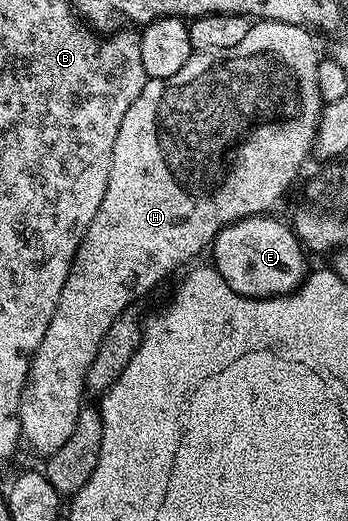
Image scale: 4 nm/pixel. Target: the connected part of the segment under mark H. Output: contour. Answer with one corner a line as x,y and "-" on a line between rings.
258,21
256,24
250,25
247,32
247,40
242,40
239,44
235,44
235,48
219,48
218,50
212,50
211,52
194,52
190,54
187,64
183,64
183,68
179,68
179,72
175,72
175,76
170,78
151,78
148,79
143,88
143,92
139,92
139,96
135,96
135,104
131,104
131,108
127,108
127,116
123,116
123,124
119,124
119,136
115,136
115,152
111,152
111,176
107,180
107,192
103,192
103,204
99,204
99,212
95,216
95,220
91,220
91,224
87,228
87,232
83,236
83,240
79,244
77,249
77,255
73,257
73,266
69,269
69,275
67,280
63,284
63,292
59,296
59,304
55,308
55,312
51,316
51,324
47,324
47,332
43,334
43,340
39,344
39,348
35,352
35,356
31,360
31,368
29,369
29,375
25,381
25,391
21,397
21,436
24,445
29,445
31,449
38,450
41,456
48,456
54,454
59,448
63,448
63,444
67,440
67,436
71,436
71,431
75,429
75,420
79,420
79,412
83,405
83,399
81,397
87,394
85,388
85,377
87,372
91,368
91,360
95,360
95,352
99,352
99,344
103,340
103,336
107,332
107,328
111,328
111,324
115,324
115,320
120,314
126,313
130,309
129,302
137,302
144,294
149,294
161,281
164,280
168,274
176,272
180,266
188,267
196,254
201,254
210,249
214,240
217,239
217,234
225,226
231,225
233,222
239,221
241,218
251,218
254,216
265,216
270,213
269,210
285,193
289,190
289,185
297,178
297,173
301,170
301,165
304,164
308,158
311,158
313,154
313,144
317,140
317,129
321,123
321,115
323,111
323,103
321,100
321,93
319,92
319,72
317,66
322,60
322,55
317,54
317,46
313,43
314,35
310,33
304,26
292,26
291,24
283,24
282,22
263,22

